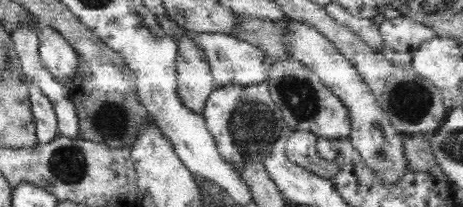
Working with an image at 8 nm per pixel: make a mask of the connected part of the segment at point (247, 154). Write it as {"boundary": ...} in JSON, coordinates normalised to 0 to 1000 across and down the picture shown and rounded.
{"boundary":[[[577,386],[533,415],[492,406],[469,420],[449,464],[438,560],[475,749],[495,792],[505,797],[505,816],[518,841],[521,812],[536,773],[568,787],[570,763],[583,744],[587,696],[605,667],[609,628],[624,628],[609,536],[587,483]]]}

